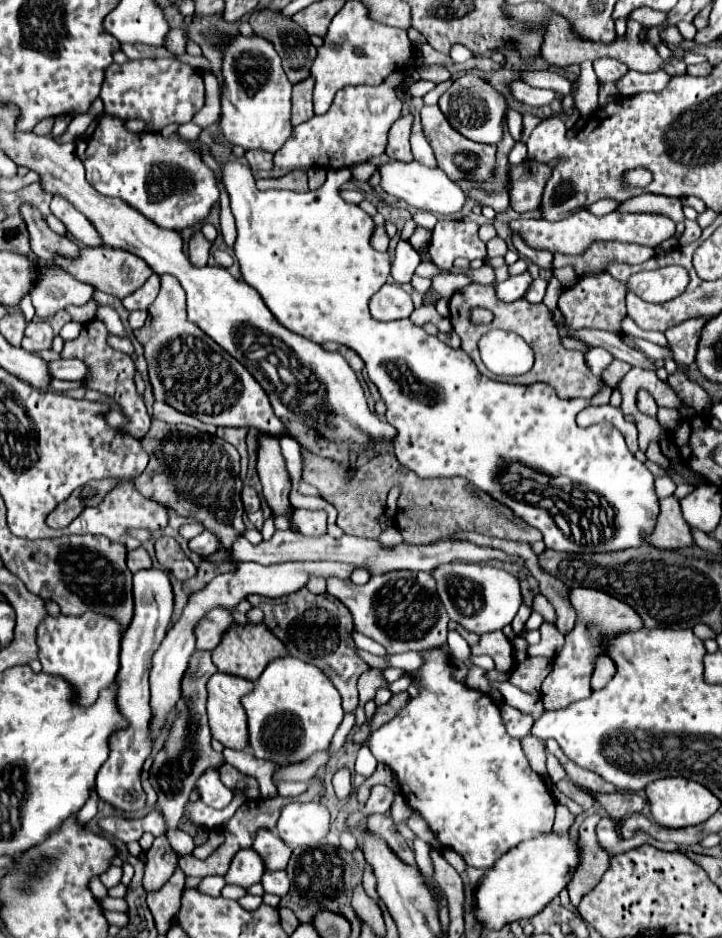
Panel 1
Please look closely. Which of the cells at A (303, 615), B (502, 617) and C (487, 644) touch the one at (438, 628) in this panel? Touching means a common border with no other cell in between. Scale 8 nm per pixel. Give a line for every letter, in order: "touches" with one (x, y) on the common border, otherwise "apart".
A: touches (344, 605)
B: touches (439, 597)
C: apart

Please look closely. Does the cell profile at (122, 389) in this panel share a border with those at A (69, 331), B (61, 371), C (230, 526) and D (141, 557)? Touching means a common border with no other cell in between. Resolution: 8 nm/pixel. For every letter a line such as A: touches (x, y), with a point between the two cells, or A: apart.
A: touches (76, 336)
B: touches (82, 361)
C: touches (147, 428)
D: apart

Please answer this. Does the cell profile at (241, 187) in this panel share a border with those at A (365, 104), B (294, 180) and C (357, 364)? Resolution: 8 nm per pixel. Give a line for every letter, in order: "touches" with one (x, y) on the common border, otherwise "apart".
A: touches (338, 168)
B: touches (294, 190)
C: touches (348, 347)

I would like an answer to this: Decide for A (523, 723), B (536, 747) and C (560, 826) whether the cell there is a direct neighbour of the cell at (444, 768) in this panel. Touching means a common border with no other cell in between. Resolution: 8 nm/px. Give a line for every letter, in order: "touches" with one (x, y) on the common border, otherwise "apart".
A: touches (504, 724)
B: touches (528, 760)
C: touches (554, 816)

